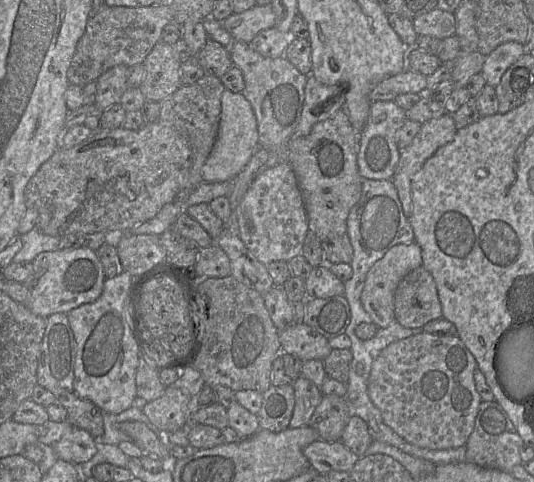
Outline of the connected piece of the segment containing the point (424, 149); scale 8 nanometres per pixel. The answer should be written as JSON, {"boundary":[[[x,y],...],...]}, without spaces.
{"boundary":[[[444,113],[438,118],[423,123],[411,144],[400,150],[392,181],[407,218],[412,214],[411,181],[413,176],[439,148],[454,139],[457,130],[453,116]]]}

